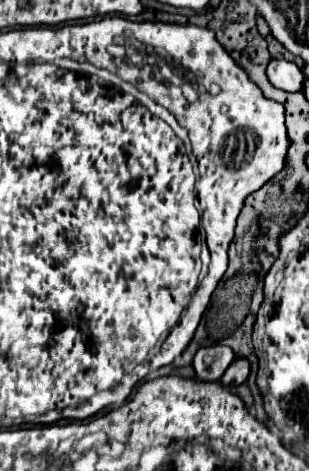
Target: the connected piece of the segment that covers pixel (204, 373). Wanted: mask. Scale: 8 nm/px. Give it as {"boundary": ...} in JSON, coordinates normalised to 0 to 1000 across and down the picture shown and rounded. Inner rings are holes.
{"boundary":[[[680,735],[647,739],[628,756],[634,803],[654,811],[699,811],[725,794],[725,786],[757,764],[757,752],[738,735]]]}

